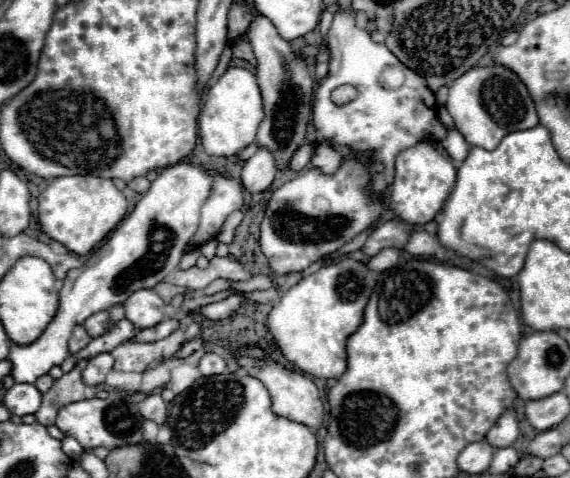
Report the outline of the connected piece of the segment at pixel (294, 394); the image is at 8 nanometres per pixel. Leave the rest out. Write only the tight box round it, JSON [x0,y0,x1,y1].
[237,348,325,430]

